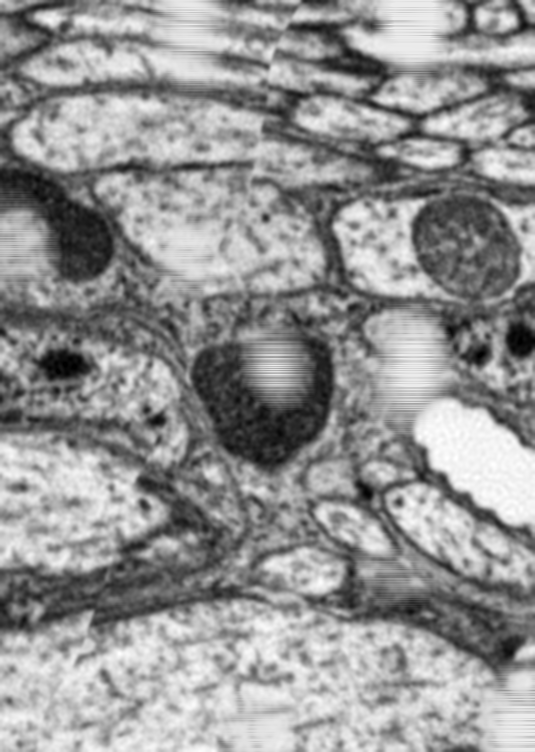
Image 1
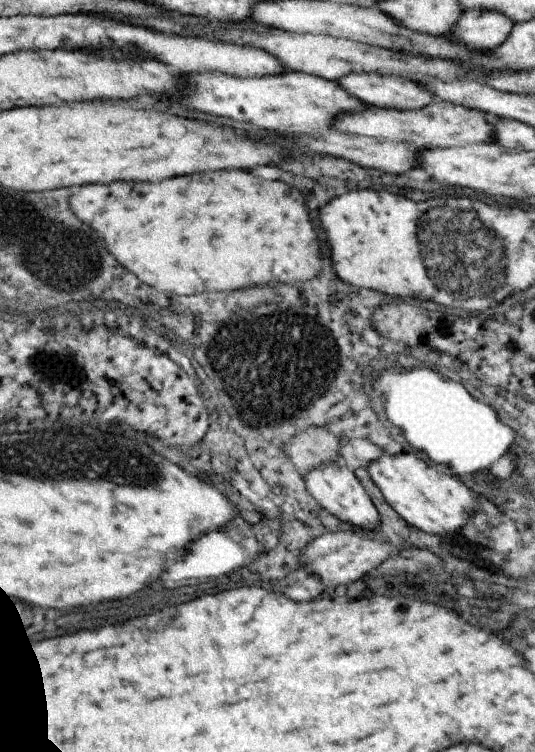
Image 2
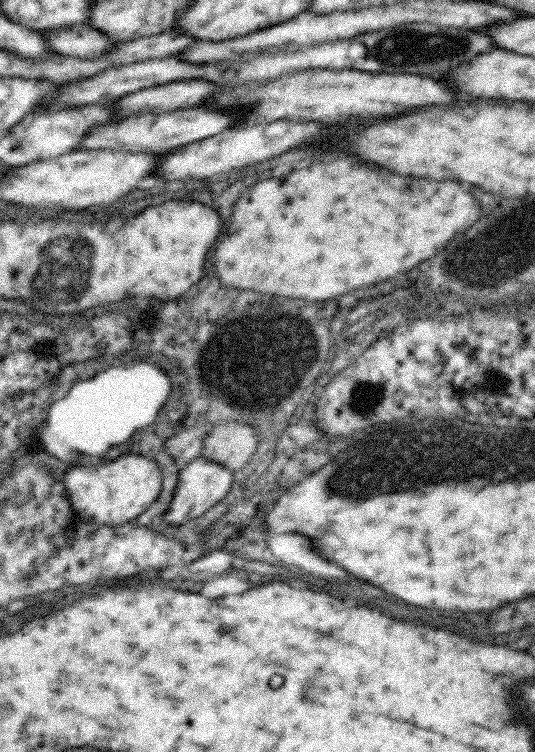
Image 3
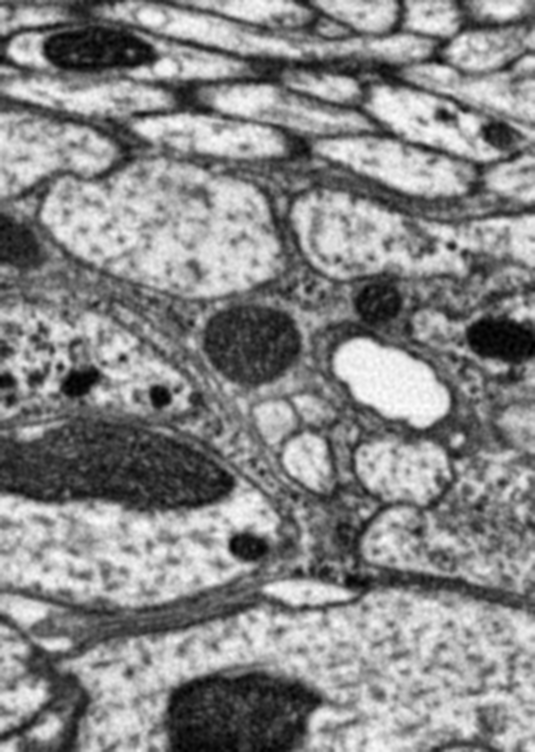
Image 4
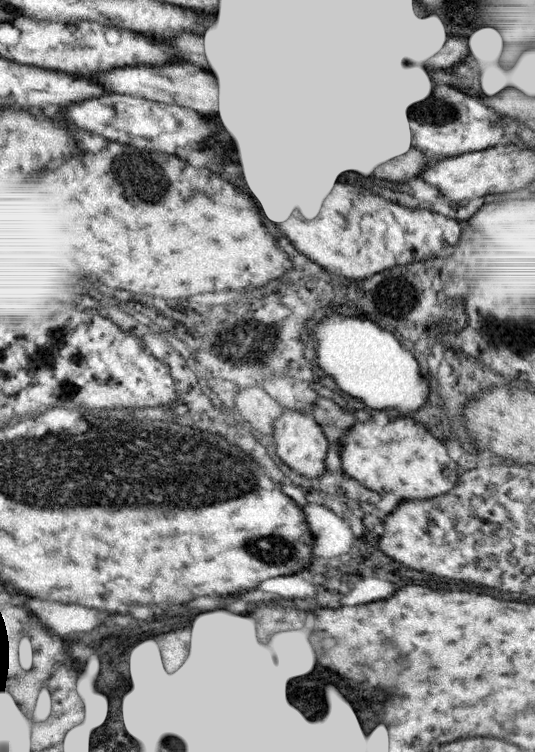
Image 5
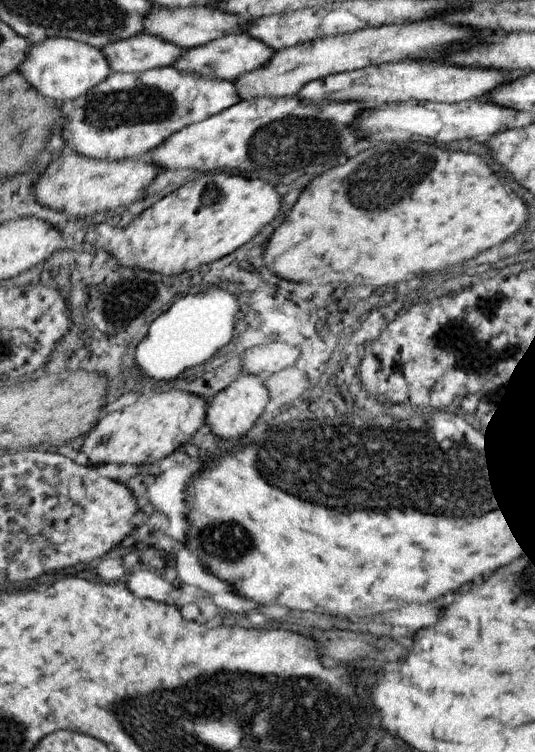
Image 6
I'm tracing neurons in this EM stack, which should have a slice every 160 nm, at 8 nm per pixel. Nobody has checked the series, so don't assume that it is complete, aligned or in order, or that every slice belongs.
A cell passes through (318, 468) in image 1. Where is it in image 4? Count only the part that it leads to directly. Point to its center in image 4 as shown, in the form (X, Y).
(274, 419)

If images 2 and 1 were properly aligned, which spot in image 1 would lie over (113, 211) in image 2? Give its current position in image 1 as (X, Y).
(117, 200)

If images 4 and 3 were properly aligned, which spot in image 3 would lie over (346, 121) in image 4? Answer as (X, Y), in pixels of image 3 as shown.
(180, 128)

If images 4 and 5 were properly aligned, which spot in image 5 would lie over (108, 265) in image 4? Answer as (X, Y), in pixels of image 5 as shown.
(105, 270)

